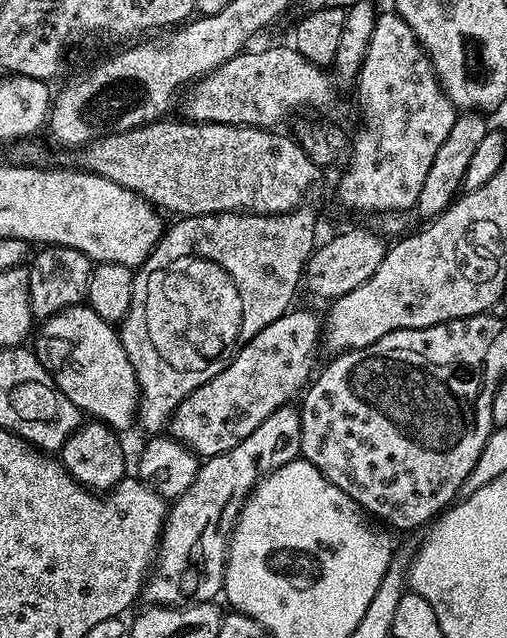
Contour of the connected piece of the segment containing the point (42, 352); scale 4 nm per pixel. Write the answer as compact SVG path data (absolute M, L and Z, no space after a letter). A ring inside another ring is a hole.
M87 306L62 310L48 317L39 328L35 333L34 351L60 387L61 394L85 417L98 420L113 430L134 424L140 387L134 368L126 358L119 331L109 321L98 318L98 314Z

